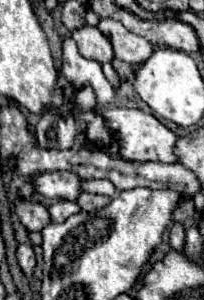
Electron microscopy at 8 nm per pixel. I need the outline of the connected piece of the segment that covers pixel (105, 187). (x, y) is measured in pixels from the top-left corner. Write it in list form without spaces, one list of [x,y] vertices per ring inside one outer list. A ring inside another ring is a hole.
[[[89,180],[89,182],[81,182],[79,184],[81,192],[93,192],[93,194],[105,194],[105,196],[113,196],[115,188],[109,180]]]

